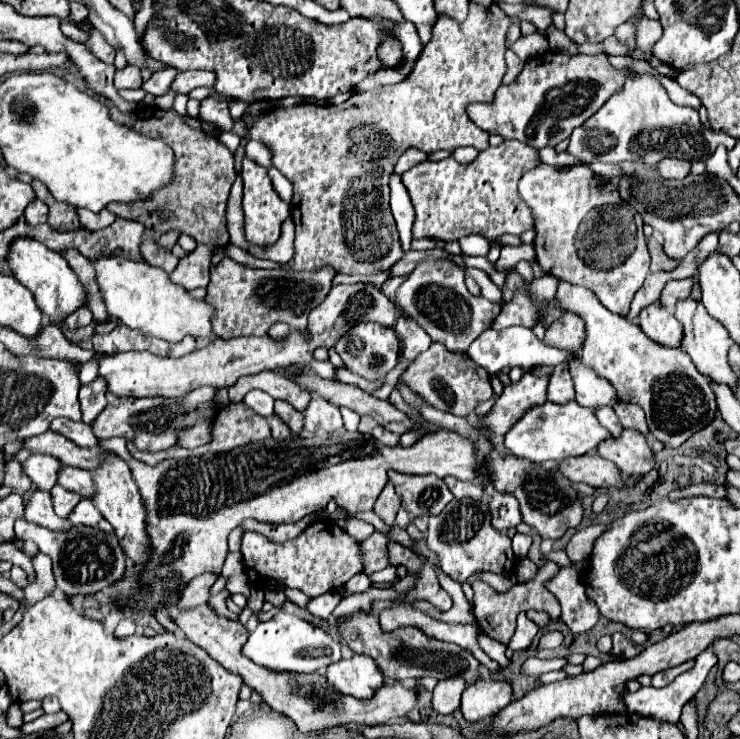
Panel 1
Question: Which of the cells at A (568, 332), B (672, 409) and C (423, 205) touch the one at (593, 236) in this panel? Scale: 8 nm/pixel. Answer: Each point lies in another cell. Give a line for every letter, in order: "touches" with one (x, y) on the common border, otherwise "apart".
A: apart
B: touches (595, 295)
C: touches (523, 198)

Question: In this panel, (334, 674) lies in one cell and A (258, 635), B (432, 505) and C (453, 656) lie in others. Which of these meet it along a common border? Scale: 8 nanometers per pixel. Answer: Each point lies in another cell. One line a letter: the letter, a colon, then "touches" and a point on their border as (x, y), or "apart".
A: touches (331, 663)
B: apart
C: touches (373, 661)

